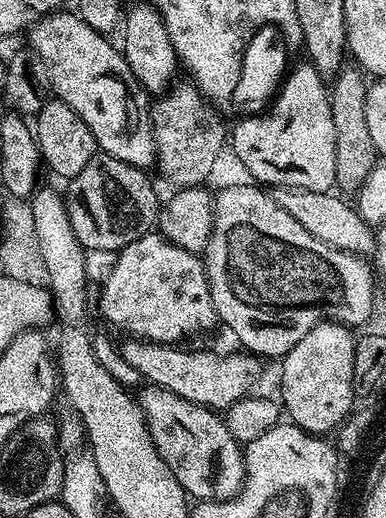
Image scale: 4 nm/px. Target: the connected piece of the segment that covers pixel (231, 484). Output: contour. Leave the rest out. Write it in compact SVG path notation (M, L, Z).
M145 386L145 391L138 395L144 418L148 420L150 437L166 465L170 465L170 473L178 477L178 485L196 501L219 501L232 499L242 489L244 484L244 452L241 444L230 433L227 422L211 407L199 407L196 403L190 403L170 393L161 387Z

